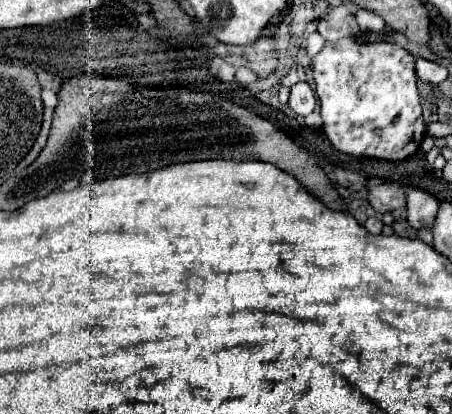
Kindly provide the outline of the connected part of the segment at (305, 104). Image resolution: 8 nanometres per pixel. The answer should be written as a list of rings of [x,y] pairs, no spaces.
[[[300,82],[290,89],[290,103],[297,115],[310,115],[316,105],[316,93],[307,82]]]

